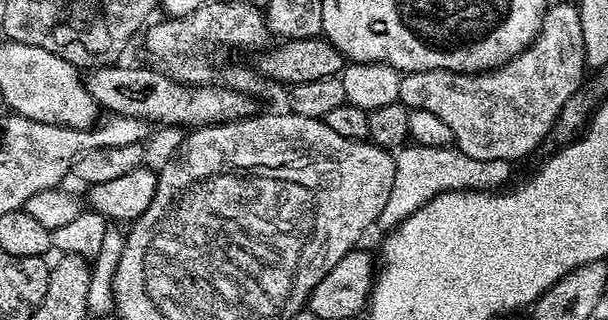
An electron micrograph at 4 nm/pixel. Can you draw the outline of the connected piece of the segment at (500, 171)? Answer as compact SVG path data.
M406 145L394 155L394 164L396 181L392 185L392 193L388 193L388 201L384 204L384 209L378 218L379 228L393 229L400 226L425 203L445 191L492 191L505 188L511 182L509 181L511 160L484 161L476 157L468 157L454 145L438 148Z

